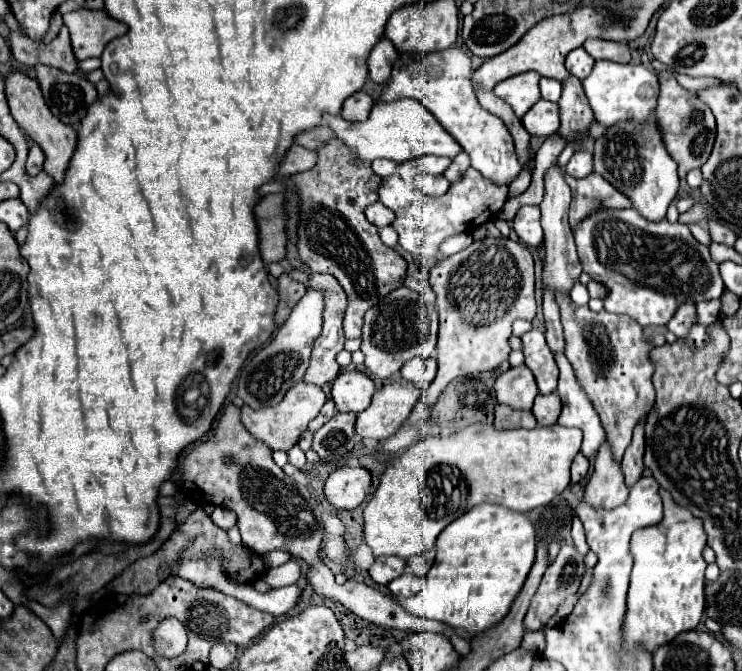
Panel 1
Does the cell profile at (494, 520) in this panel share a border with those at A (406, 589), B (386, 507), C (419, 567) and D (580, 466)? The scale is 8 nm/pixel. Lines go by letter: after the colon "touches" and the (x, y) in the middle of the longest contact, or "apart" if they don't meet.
A: touches (410, 596)
B: touches (495, 503)
C: touches (430, 567)
D: apart

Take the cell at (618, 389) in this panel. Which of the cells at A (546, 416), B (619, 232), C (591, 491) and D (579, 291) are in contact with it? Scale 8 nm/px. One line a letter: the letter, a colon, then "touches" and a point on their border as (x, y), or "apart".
A: apart
B: touches (625, 315)
C: touches (611, 453)
D: touches (575, 302)

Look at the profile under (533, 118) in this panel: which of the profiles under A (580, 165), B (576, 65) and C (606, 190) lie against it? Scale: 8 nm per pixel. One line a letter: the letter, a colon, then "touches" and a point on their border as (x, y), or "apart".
A: apart
B: apart
C: apart

